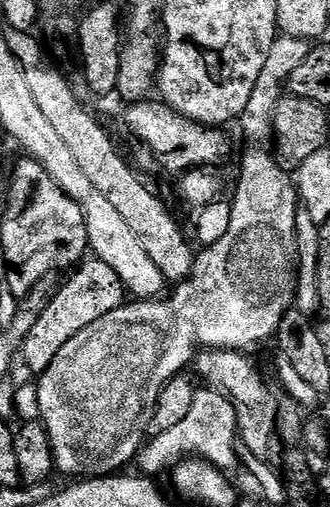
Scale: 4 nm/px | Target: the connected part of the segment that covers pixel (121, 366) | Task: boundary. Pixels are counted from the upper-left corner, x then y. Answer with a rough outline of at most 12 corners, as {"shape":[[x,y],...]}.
{"shape":[[311,42],[272,43],[240,118],[228,231],[37,378],[54,468],[123,470],[199,347],[295,308],[295,178],[274,112]]}

